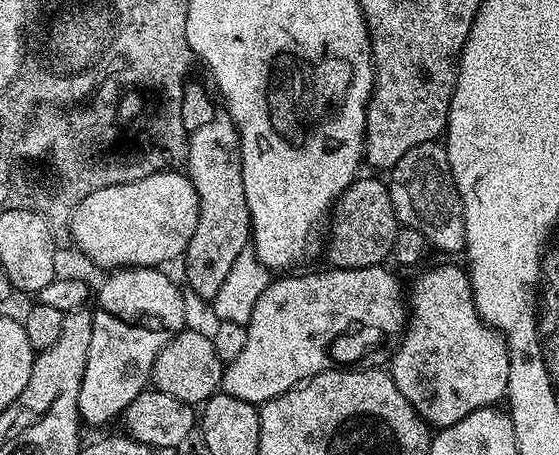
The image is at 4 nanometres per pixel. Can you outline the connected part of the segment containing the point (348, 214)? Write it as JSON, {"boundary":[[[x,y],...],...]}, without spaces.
{"boundary":[[[358,177],[338,198],[328,226],[330,267],[354,270],[382,265],[386,261],[384,258],[388,259],[392,255],[399,229],[388,185],[382,179],[380,182],[377,178]]]}

